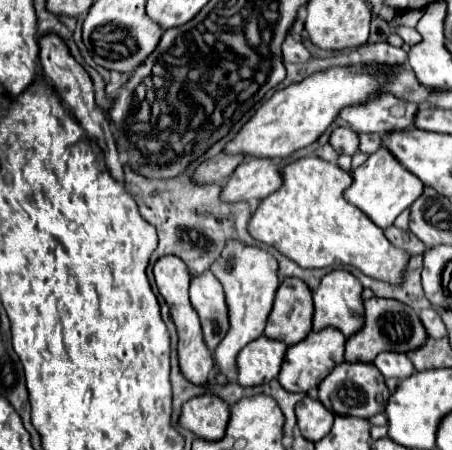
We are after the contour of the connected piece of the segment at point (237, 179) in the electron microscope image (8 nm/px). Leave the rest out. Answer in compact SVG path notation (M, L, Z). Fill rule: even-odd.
M247 158L227 178L223 186L223 200L239 202L251 198L267 198L283 184L281 166L271 158Z

